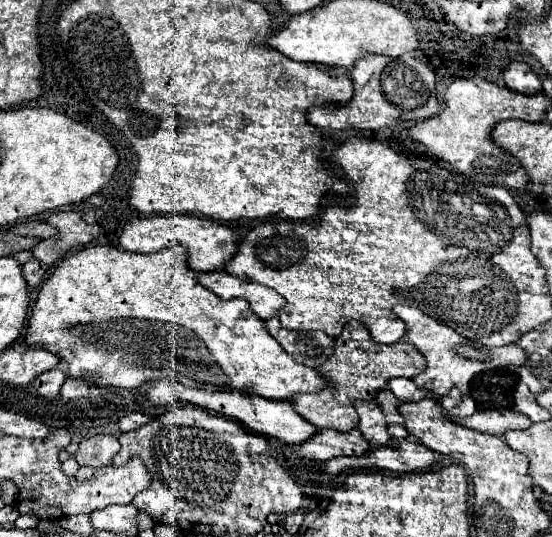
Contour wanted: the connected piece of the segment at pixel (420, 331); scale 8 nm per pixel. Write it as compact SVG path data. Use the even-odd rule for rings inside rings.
M395 305L393 313L403 319L405 323L405 341L409 341L427 361L427 367L423 373L419 373L413 381L417 387L427 389L429 393L437 393L439 397L447 395L451 387L457 387L461 393L469 393L469 385L471 379L483 371L491 371L497 367L505 367L505 365L525 365L529 359L525 357L525 353L515 347L515 345L505 345L505 347L495 347L495 349L487 349L471 339L461 337L459 333L455 333L451 327L435 321L433 317L425 315L423 311L415 309L415 307L405 307L405 305Z

